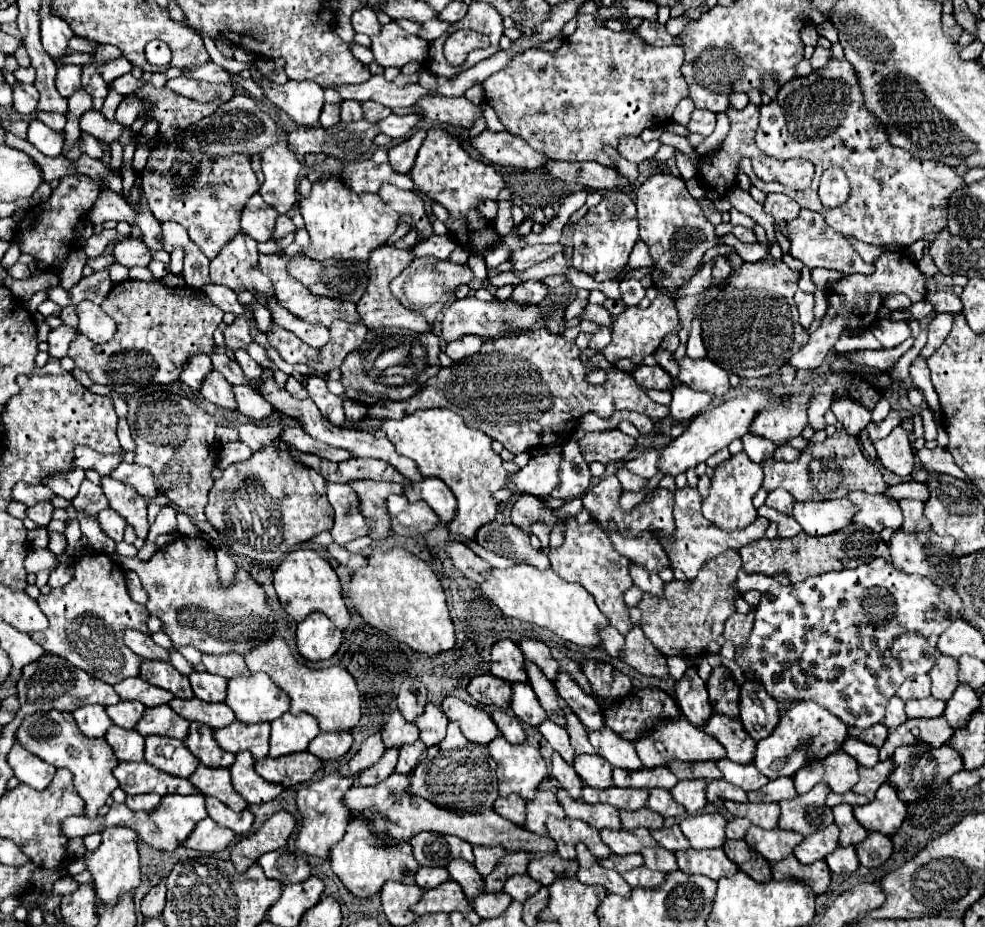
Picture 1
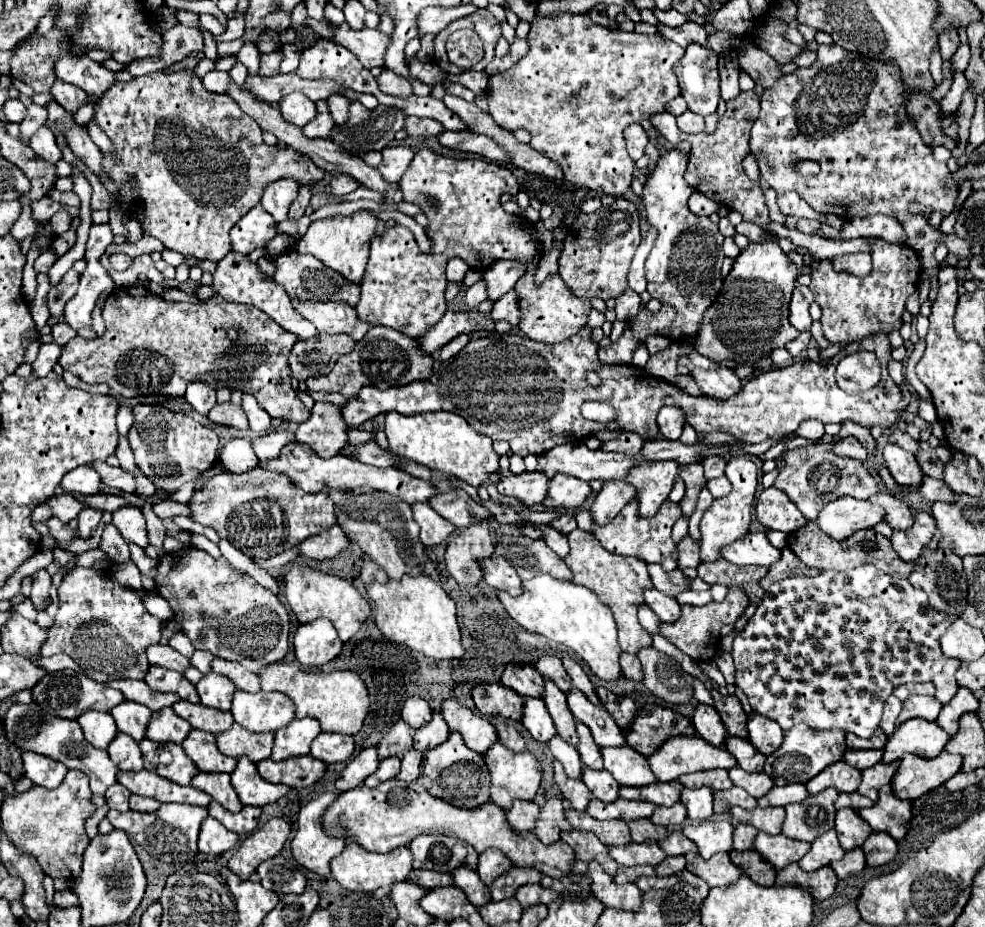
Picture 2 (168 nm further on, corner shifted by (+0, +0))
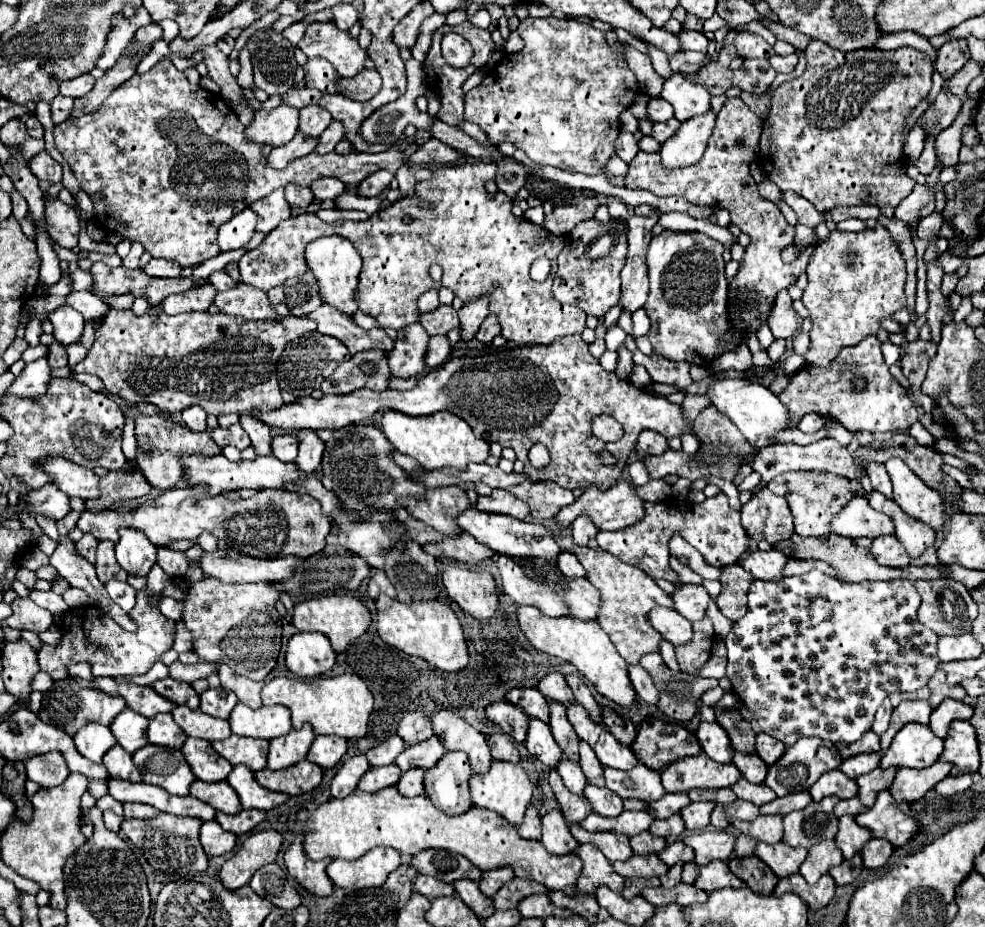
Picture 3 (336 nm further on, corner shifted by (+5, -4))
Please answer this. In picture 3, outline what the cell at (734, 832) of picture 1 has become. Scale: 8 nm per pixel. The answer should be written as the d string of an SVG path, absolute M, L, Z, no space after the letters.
M739 835L737 841L735 841L735 855L737 857L751 857L753 851L755 851L755 845L757 845L757 839L755 837Z

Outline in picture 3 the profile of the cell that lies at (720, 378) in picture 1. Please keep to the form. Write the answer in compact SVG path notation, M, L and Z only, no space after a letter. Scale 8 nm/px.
M721 379L709 387L707 397L717 407L719 413L727 415L737 425L737 429L755 449L767 447L771 435L775 435L781 429L787 429L785 427L787 411L783 403L763 383L749 383L745 379Z

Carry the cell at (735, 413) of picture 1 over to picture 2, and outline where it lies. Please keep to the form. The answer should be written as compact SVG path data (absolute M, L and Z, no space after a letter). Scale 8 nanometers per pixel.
M654 461L632 467L626 475L626 483L638 487L638 515L652 517L660 505L668 499L674 479L678 477L680 465L676 461Z

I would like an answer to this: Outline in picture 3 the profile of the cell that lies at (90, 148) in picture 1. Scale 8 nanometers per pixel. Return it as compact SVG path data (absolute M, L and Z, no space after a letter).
M57 95L53 101L51 101L51 111L53 111L53 123L61 123L65 119L69 119L71 115L71 109L73 109L73 97L65 97L65 95Z

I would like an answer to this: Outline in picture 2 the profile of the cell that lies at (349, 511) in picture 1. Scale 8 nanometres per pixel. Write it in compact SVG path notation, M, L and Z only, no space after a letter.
M334 525L328 531L298 543L296 549L298 549L298 555L302 555L306 559L324 561L324 559L336 557L342 549L348 547L348 543L350 543L350 539L342 533L342 529L338 525Z

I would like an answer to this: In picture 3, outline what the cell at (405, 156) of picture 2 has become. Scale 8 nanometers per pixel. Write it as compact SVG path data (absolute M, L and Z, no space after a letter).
M379 169L379 171L367 175L367 177L359 183L359 187L357 187L357 195L363 195L363 197L375 197L375 195L381 195L381 193L389 187L389 183L393 181L393 177L395 177L395 175L393 175L391 171L387 171L387 169Z

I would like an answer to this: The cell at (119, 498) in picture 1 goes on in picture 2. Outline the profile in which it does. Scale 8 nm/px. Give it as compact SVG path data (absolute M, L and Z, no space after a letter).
M130 507L130 509L118 509L114 511L112 519L114 527L122 533L126 543L134 543L142 549L148 547L148 535L146 535L146 521L140 509Z

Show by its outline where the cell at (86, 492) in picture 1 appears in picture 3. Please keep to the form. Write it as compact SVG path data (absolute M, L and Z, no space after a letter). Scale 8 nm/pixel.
M83 535L79 541L77 541L77 551L81 551L81 555L85 555L85 559L89 559L91 563L95 561L95 549L97 549L97 539L93 535Z

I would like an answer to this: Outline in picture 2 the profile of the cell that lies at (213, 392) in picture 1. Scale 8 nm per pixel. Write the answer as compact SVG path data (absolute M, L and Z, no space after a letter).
M230 401L228 403L222 403L222 405L216 405L210 413L208 413L208 419L216 425L226 425L226 427L234 427L234 429L240 429L240 431L248 431L248 419L242 411L242 407L236 407L232 405Z

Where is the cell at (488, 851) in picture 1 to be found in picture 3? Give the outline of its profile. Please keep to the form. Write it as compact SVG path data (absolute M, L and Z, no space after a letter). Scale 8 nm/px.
M501 867L501 869L493 869L493 871L483 871L483 877L479 881L479 889L487 895L493 897L501 885L505 885L507 881L511 881L515 875L509 867Z

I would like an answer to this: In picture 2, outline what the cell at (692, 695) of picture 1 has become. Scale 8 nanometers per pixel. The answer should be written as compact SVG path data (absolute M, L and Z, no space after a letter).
M698 705L696 707L696 713L694 713L694 719L692 719L698 735L704 739L704 741L710 741L714 747L722 747L724 741L726 741L726 727L718 715L718 711L714 707L708 707L708 705Z

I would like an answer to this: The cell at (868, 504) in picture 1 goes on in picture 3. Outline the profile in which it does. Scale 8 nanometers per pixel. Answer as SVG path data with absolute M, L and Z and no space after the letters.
M881 501L877 507L879 509L883 509L883 507L887 509L889 517L891 517L891 521L895 525L895 535L907 547L911 557L919 557L927 547L933 545L935 531L929 525L925 525L923 521L917 521L917 519L909 517L907 513L903 513L903 509L899 505L893 511L891 501L887 501L887 503Z

